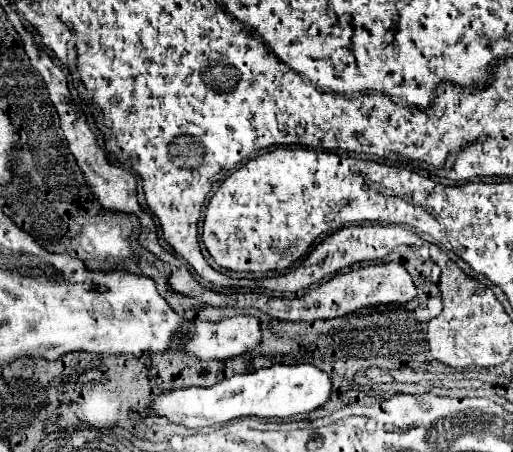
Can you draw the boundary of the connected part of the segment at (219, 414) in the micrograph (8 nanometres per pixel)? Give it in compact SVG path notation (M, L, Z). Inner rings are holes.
M272 365L268 369L258 369L248 375L232 375L224 377L212 387L184 387L160 393L150 401L148 409L166 417L170 423L184 425L188 429L202 429L226 423L236 417L296 417L302 413L310 413L324 405L330 397L330 377L318 367L304 365Z

